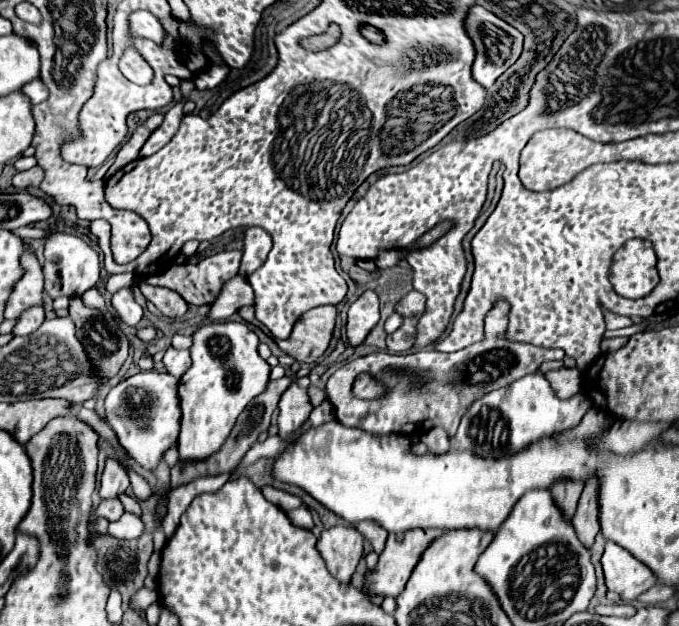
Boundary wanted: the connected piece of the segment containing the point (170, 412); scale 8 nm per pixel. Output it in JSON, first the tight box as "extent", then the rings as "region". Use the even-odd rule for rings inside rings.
{"extent":[105,369,181,471],"region":[[[153,369],[121,381],[105,397],[105,419],[129,459],[147,471],[155,471],[163,453],[177,443],[179,435],[181,407],[177,397],[177,379],[171,373],[159,373]]]}

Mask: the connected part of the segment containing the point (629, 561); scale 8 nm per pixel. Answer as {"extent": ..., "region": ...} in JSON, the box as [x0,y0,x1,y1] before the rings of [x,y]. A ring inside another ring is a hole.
{"extent":[601,541,657,601],"region":[[[607,541],[601,563],[607,589],[619,593],[623,601],[635,601],[643,591],[657,583],[655,575],[641,561],[613,541]]]}

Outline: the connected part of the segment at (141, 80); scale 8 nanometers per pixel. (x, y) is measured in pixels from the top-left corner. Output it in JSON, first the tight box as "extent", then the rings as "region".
{"extent":[119,47,153,85],"region":[[[127,47],[127,49],[123,51],[119,69],[121,69],[121,73],[123,73],[129,81],[133,81],[133,83],[147,85],[147,83],[153,81],[153,69],[151,69],[149,63],[139,55],[139,51],[135,51],[133,47]]]}

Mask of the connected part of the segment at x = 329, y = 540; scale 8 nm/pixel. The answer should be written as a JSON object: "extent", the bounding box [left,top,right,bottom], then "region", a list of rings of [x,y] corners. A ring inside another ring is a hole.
{"extent":[317,525,363,583],"region":[[[337,525],[321,533],[317,549],[333,577],[337,577],[341,583],[349,583],[363,555],[363,541],[363,535],[355,527],[345,525]]]}

